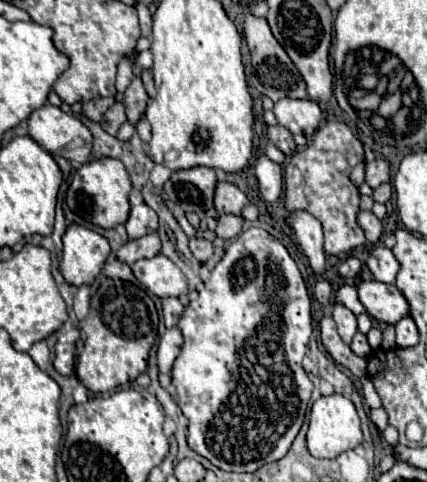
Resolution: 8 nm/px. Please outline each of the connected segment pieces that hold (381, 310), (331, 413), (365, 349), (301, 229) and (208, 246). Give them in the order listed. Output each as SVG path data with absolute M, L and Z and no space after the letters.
M361 281L357 285L359 301L367 313L381 323L397 323L409 313L409 305L395 285L379 281Z
M343 395L319 397L311 407L309 431L307 431L307 447L313 457L319 459L335 459L339 453L347 449L355 449L361 443L361 425L355 405Z
M357 333L357 335L353 337L351 349L353 349L353 353L355 353L355 355L359 355L359 357L363 357L363 359L367 359L367 357L371 355L371 347L369 347L367 337L365 337L363 333Z
M297 211L289 217L289 223L293 227L293 233L301 245L301 249L305 251L311 269L325 277L325 253L323 253L323 231L319 221L305 213L305 211Z
M191 237L189 239L189 247L191 247L191 251L193 251L193 255L201 261L201 263L205 263L211 255L213 255L213 243L209 241L209 239L203 239L203 237Z

